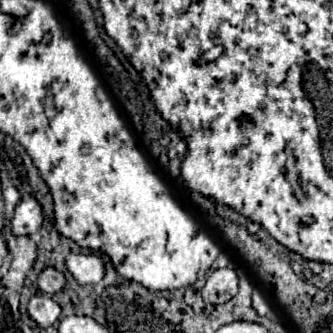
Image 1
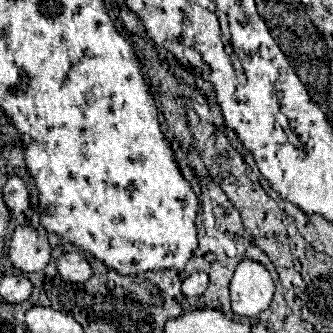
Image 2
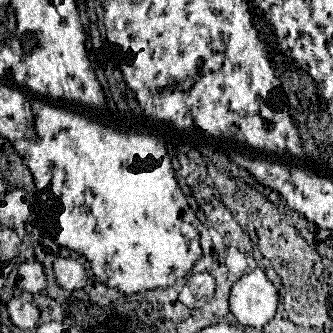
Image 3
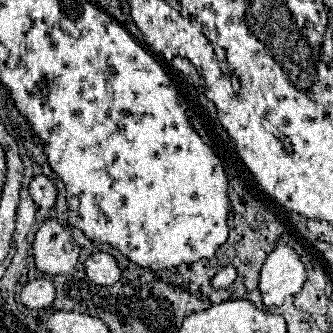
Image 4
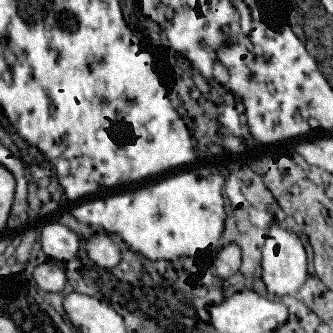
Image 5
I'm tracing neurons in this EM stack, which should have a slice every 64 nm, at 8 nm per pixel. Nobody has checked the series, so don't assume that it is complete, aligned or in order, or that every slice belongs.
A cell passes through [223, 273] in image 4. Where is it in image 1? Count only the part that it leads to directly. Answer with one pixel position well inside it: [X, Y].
[221, 287]

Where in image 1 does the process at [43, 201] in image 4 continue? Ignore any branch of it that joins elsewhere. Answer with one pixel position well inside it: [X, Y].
[28, 217]

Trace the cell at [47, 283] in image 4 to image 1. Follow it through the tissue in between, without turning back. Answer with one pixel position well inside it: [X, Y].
[44, 309]

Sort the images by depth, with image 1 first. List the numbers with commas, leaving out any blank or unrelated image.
1, 3, 5, 2, 4

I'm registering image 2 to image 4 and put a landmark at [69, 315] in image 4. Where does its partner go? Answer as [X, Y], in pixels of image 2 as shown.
[46, 308]

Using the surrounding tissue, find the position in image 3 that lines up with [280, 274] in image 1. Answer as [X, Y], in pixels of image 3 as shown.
[296, 251]

